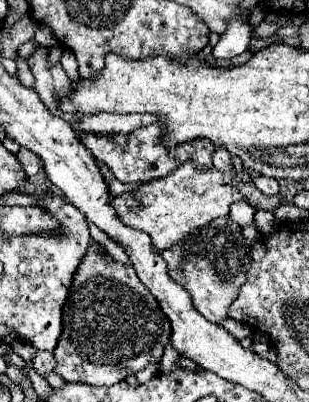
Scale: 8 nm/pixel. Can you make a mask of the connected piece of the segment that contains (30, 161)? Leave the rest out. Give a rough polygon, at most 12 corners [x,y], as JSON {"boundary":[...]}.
{"boundary":[[21,149],[17,159],[29,177],[41,167],[39,155]]}

